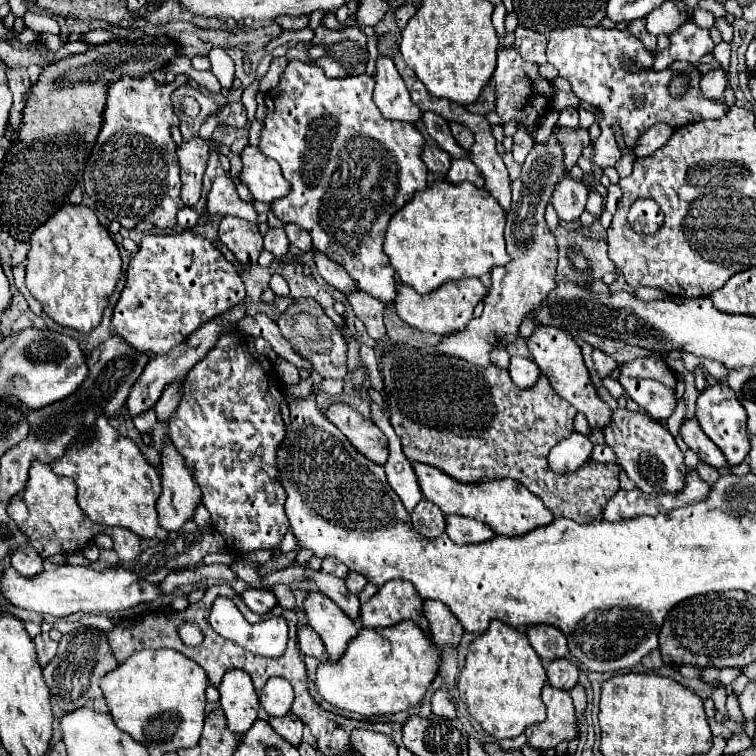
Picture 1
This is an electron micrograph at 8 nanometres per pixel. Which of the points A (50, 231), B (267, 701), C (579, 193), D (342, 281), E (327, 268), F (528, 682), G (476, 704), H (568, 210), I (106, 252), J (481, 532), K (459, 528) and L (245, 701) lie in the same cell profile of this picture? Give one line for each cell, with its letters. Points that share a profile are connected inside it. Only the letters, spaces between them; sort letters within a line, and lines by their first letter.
A I
B
C H
D E
F G
J K
L

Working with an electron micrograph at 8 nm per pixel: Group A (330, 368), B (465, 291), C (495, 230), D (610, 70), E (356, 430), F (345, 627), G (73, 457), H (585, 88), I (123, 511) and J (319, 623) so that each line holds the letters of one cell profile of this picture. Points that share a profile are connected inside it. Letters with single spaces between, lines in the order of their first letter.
A
B
C
D H
E
F J
G I

